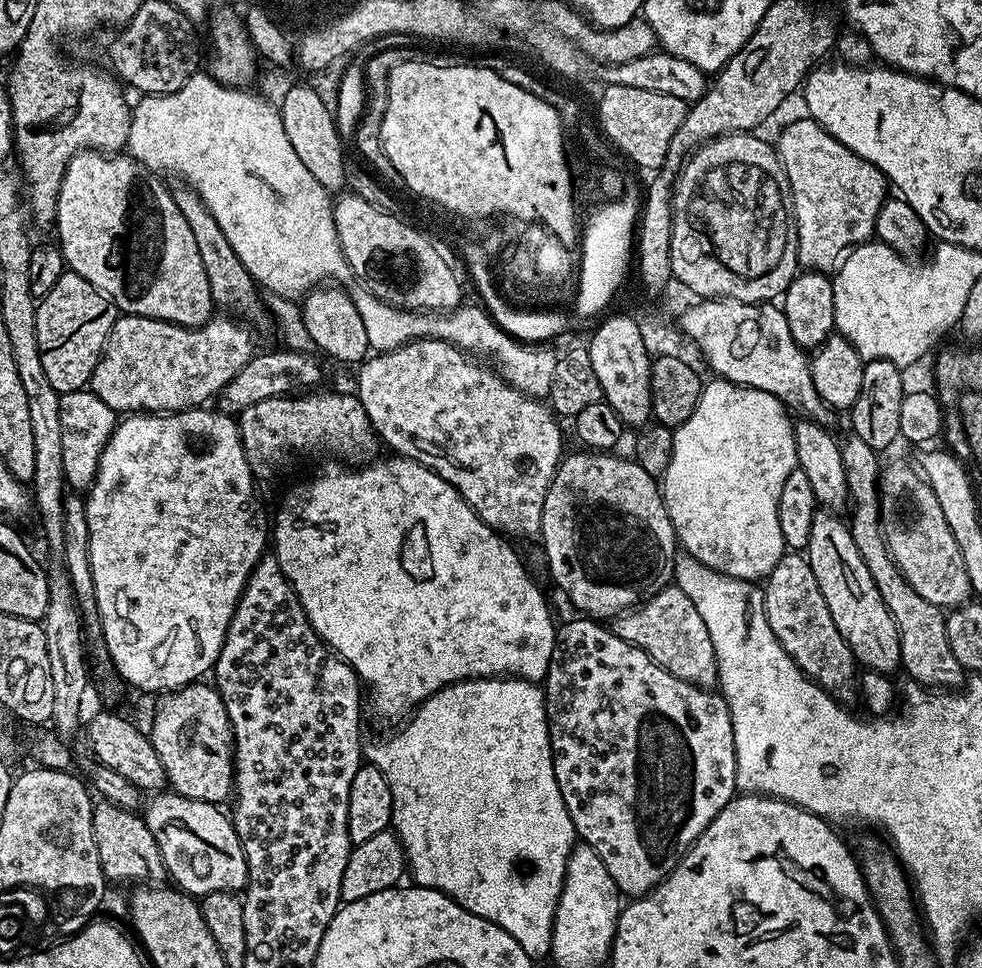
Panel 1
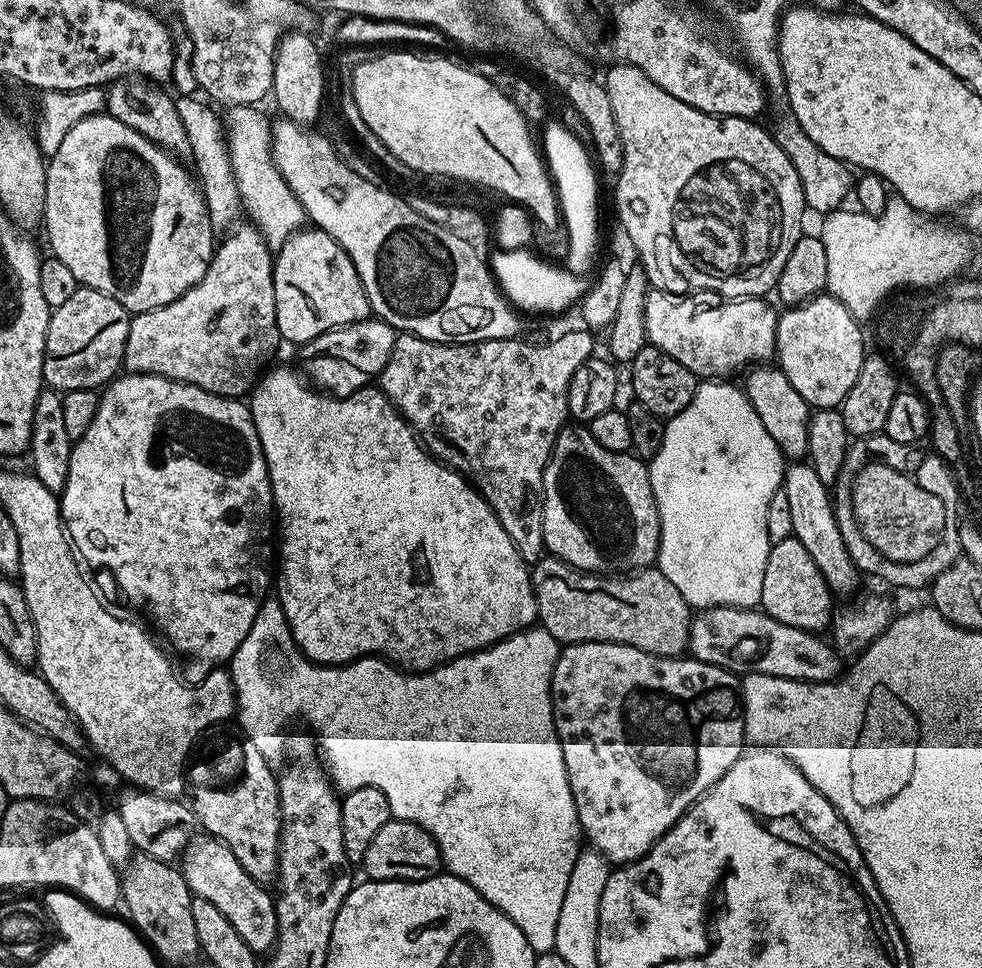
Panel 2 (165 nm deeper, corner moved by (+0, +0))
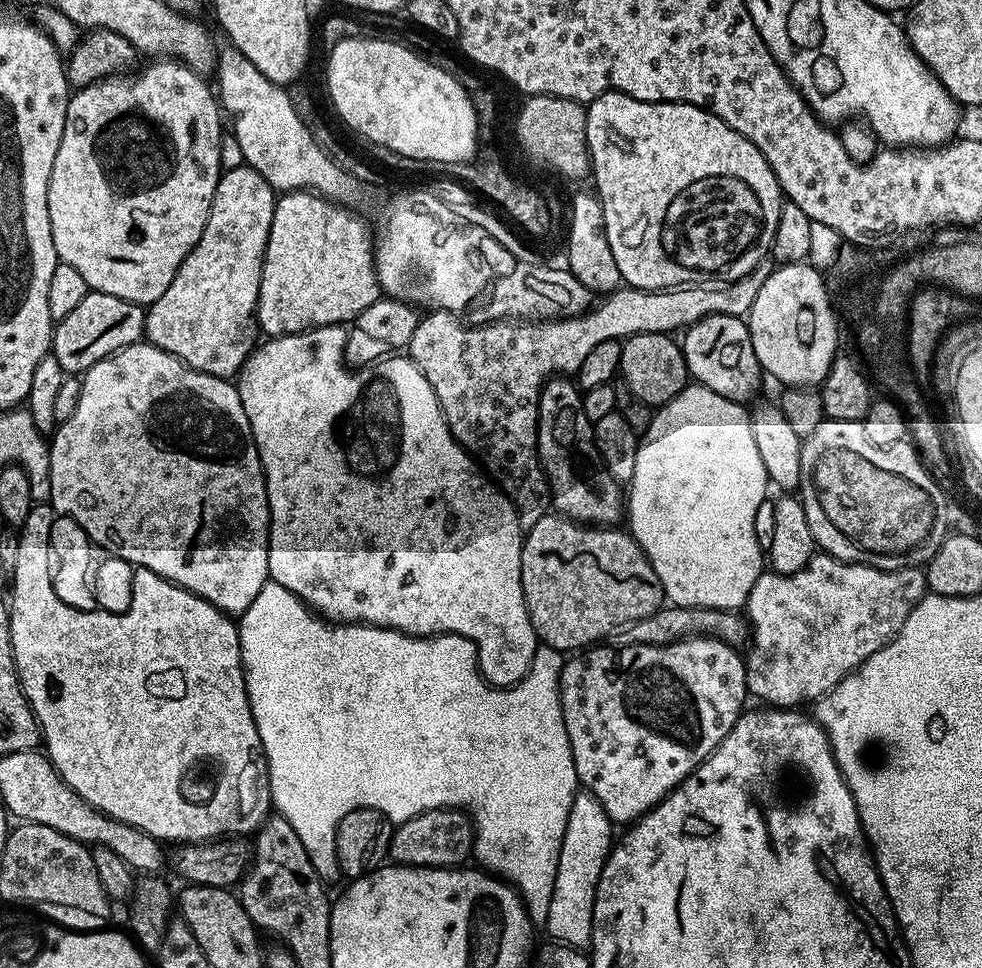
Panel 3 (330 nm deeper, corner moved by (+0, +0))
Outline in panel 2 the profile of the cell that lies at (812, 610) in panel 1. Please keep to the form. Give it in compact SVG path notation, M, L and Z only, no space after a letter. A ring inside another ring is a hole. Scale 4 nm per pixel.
M795 536L773 544L766 558L766 570L762 574L762 594L759 607L778 622L798 630L820 634L829 627L832 616L829 608L834 600L833 593L828 591L828 583L822 578L814 558L806 551L806 546L798 542Z

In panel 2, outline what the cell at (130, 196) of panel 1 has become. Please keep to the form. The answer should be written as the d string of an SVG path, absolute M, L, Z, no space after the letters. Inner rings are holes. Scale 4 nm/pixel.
M107 114L88 116L75 122L62 139L61 146L47 161L47 176L45 178L45 206L42 217L42 228L48 231L48 244L51 255L56 256L74 274L77 285L93 288L110 298L114 298L130 314L149 312L155 308L174 302L186 290L190 290L206 274L212 261L214 251L214 233L212 223L206 210L204 195L200 193L200 185L194 179L193 173L184 169L185 165L177 160L165 148L159 148L150 138L138 134L138 130L130 130L126 122L118 122L118 118Z

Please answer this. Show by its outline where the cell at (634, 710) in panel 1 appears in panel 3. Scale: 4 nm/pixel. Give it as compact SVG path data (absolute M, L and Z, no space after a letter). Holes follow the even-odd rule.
M681 638L677 640L675 643L671 644L629 644L627 642L621 643L621 648L600 648L604 646L592 646L587 650L581 651L579 654L573 655L576 656L567 661L564 667L560 670L560 705L564 708L564 725L566 726L566 730L568 731L568 741L570 742L570 746L572 747L572 757L574 758L574 766L576 767L576 779L579 781L581 785L587 791L591 792L592 796L595 800L600 801L600 804L606 810L606 814L608 815L609 820L612 821L613 825L620 826L620 824L624 824L623 826L631 825L633 822L640 819L641 816L647 814L650 809L656 805L657 802L664 799L665 796L668 795L669 792L672 791L676 785L680 784L684 781L685 778L689 776L693 770L700 767L701 764L704 763L705 760L708 759L709 756L715 752L716 747L724 741L724 736L736 725L736 721L738 717L741 715L742 709L745 707L744 704L744 696L747 697L749 695L748 690L748 670L746 667L746 660L743 655L740 656L735 647L733 645L727 644L722 640L715 638Z

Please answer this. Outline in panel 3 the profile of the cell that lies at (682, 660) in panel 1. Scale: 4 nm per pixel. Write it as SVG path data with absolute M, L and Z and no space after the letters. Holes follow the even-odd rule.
M546 514L542 518L538 518L538 522L534 522L532 528L527 529L524 536L524 545L522 546L522 558L520 559L520 577L522 578L522 590L526 598L526 606L530 614L530 622L534 626L537 637L547 647L558 648L561 650L569 650L568 648L576 648L572 650L584 650L589 646L595 645L603 636L611 634L615 628L623 629L625 626L632 624L635 620L646 619L657 609L661 607L664 600L664 588L660 585L658 574L652 568L652 564L648 560L648 556L640 548L640 543L632 537L631 531L623 530L619 532L616 526L589 526L587 523L581 522L575 518L569 518L563 514Z

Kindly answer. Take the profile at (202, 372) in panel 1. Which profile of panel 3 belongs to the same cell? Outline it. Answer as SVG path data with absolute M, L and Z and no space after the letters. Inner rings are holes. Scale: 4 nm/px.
M239 167L229 172L227 169L221 175L202 238L190 250L170 286L166 286L166 294L147 305L144 318L147 343L174 354L194 370L225 378L235 377L243 369L245 360L257 343L256 303L260 297L260 275L264 269L264 251L278 199L270 182L266 182L258 170Z

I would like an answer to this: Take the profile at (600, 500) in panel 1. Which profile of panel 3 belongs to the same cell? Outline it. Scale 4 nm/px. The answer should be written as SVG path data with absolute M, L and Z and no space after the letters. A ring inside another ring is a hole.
M552 378L540 389L539 418L536 429L536 446L541 465L550 485L550 496L554 501L557 513L592 526L612 526L616 519L626 512L626 492L621 481L613 478L604 467L600 452L597 450L593 423L585 415L582 407L582 396L577 385L568 378Z

